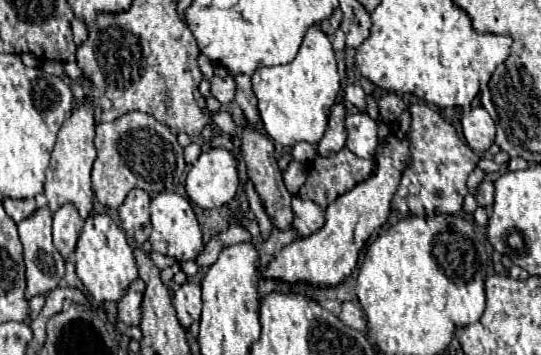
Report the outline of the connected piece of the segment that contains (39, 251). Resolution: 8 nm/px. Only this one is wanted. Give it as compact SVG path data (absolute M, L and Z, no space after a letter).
M47 206L37 208L29 218L23 218L17 228L19 228L19 240L23 244L25 250L25 266L27 266L27 292L25 298L33 298L37 294L47 294L49 290L59 286L59 280L65 274L65 266L63 266L63 258L57 252L57 248L53 246L51 240L51 220L53 214Z

